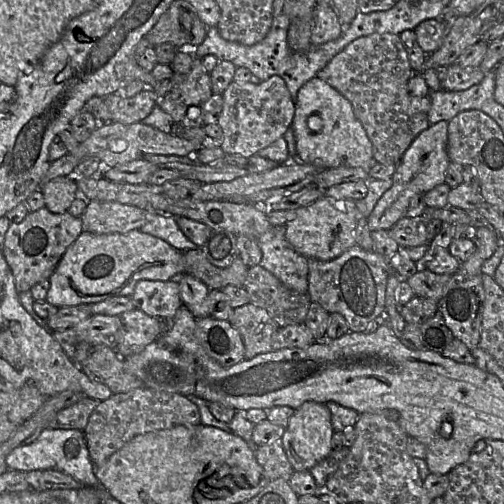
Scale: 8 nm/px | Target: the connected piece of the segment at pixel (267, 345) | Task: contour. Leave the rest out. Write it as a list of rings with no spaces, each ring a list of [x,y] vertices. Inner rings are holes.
[[[249,302],[234,308],[228,321],[243,338],[245,359],[274,351],[271,341],[279,326],[264,308]]]

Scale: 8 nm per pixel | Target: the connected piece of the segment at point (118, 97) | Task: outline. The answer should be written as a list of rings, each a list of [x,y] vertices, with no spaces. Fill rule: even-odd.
[[[145,88],[133,97],[122,96],[122,90],[100,96],[104,97],[105,103],[111,111],[111,121],[124,124],[141,122],[150,114],[157,104],[155,92],[150,88]]]

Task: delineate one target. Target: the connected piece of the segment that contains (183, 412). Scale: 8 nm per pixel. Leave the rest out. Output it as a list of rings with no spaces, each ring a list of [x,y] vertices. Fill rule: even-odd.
[[[147,387],[136,388],[124,393],[113,393],[108,399],[100,401],[91,413],[83,434],[89,457],[94,467],[101,466],[114,452],[133,437],[177,425],[196,426],[201,424],[198,407],[187,396]]]

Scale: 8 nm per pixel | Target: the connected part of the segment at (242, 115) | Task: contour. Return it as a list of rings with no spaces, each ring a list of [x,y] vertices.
[[[271,76],[259,84],[232,81],[222,95],[224,103],[218,124],[223,130],[221,148],[226,154],[256,155],[283,136],[292,125],[295,102],[280,76]]]

